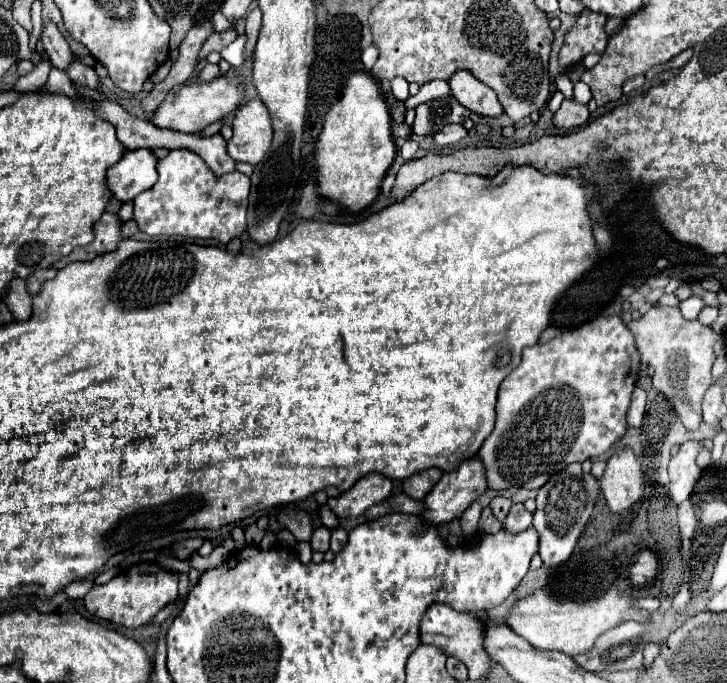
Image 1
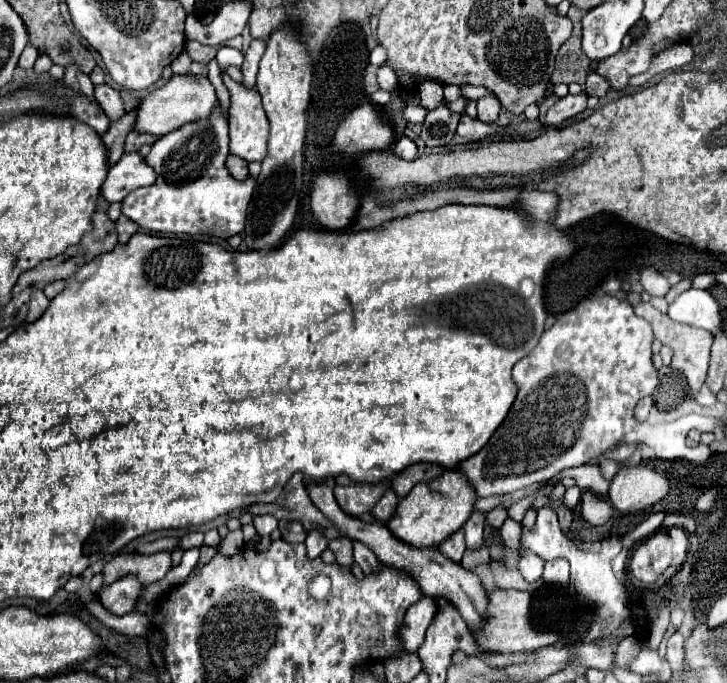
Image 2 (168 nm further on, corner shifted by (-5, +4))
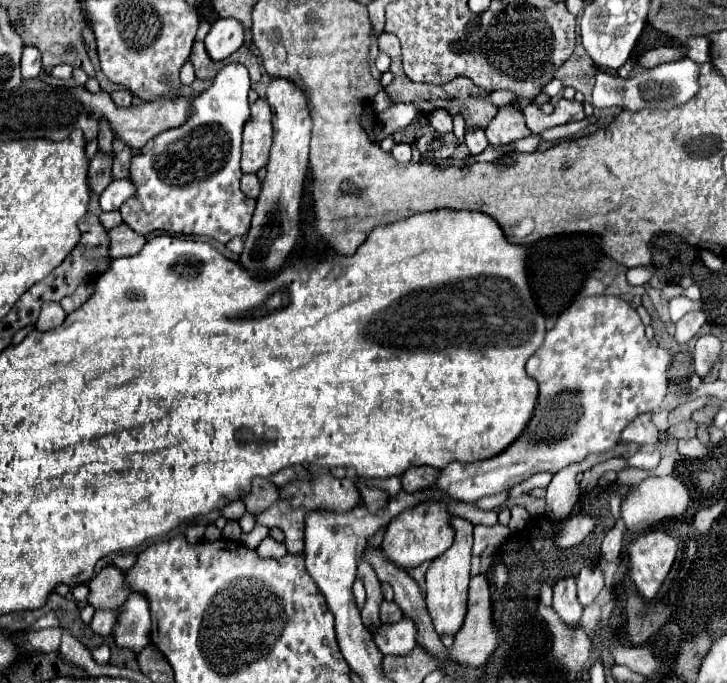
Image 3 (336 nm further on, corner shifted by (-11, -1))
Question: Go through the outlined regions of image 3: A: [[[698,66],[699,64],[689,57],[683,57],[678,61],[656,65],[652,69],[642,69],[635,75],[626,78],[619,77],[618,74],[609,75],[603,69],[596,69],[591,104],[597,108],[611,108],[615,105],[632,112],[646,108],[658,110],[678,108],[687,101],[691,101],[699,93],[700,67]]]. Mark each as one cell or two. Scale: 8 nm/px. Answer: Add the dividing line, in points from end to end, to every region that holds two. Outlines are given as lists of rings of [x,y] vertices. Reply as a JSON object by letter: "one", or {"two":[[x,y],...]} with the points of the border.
{"A":"one"}

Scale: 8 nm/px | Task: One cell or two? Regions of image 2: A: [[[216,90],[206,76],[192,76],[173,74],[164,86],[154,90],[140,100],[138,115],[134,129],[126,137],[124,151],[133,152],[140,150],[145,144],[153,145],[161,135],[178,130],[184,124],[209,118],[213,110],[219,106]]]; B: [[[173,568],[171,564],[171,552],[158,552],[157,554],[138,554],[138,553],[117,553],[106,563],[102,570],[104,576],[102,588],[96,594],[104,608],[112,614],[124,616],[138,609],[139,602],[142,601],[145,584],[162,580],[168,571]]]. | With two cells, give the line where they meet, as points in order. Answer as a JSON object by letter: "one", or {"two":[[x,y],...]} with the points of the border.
{"A":{"two":[[134,129],[147,132],[160,135]]},"B":{"two":[[144,584],[135,575],[127,573],[102,587]]}}

